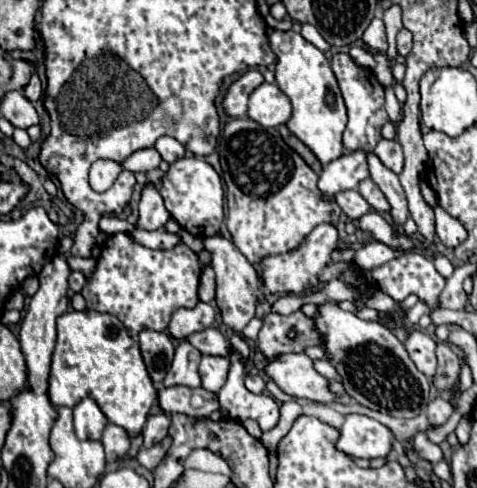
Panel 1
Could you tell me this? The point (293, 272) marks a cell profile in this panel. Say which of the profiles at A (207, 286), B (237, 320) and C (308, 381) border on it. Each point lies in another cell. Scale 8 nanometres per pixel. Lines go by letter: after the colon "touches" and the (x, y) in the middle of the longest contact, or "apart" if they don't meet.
A: apart
B: touches (259, 278)
C: apart

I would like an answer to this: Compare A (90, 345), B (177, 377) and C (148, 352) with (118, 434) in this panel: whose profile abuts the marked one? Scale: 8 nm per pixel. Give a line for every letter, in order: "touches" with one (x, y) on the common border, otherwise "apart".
A: touches (121, 427)
B: apart
C: apart

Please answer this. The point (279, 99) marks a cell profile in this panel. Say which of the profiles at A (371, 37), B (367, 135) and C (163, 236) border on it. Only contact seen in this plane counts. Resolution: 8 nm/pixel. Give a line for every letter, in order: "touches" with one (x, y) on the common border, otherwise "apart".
A: apart
B: apart
C: apart

